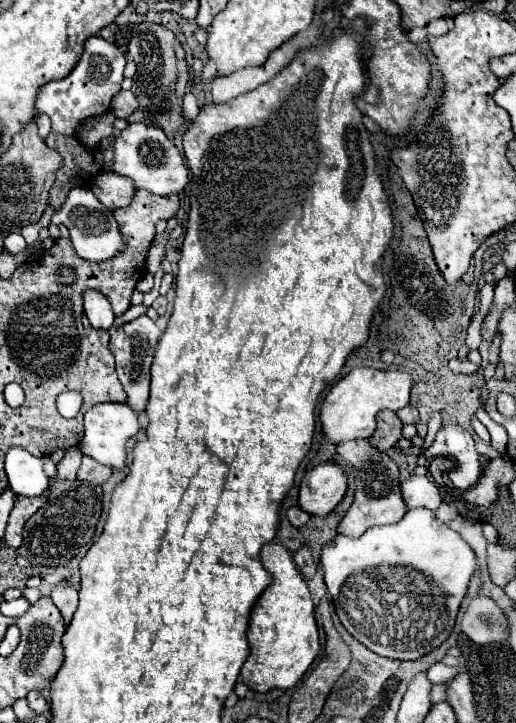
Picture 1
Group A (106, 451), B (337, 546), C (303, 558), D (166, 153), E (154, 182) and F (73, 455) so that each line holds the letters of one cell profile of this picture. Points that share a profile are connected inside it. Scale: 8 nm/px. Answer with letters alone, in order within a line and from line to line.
A
B
C
D E
F

